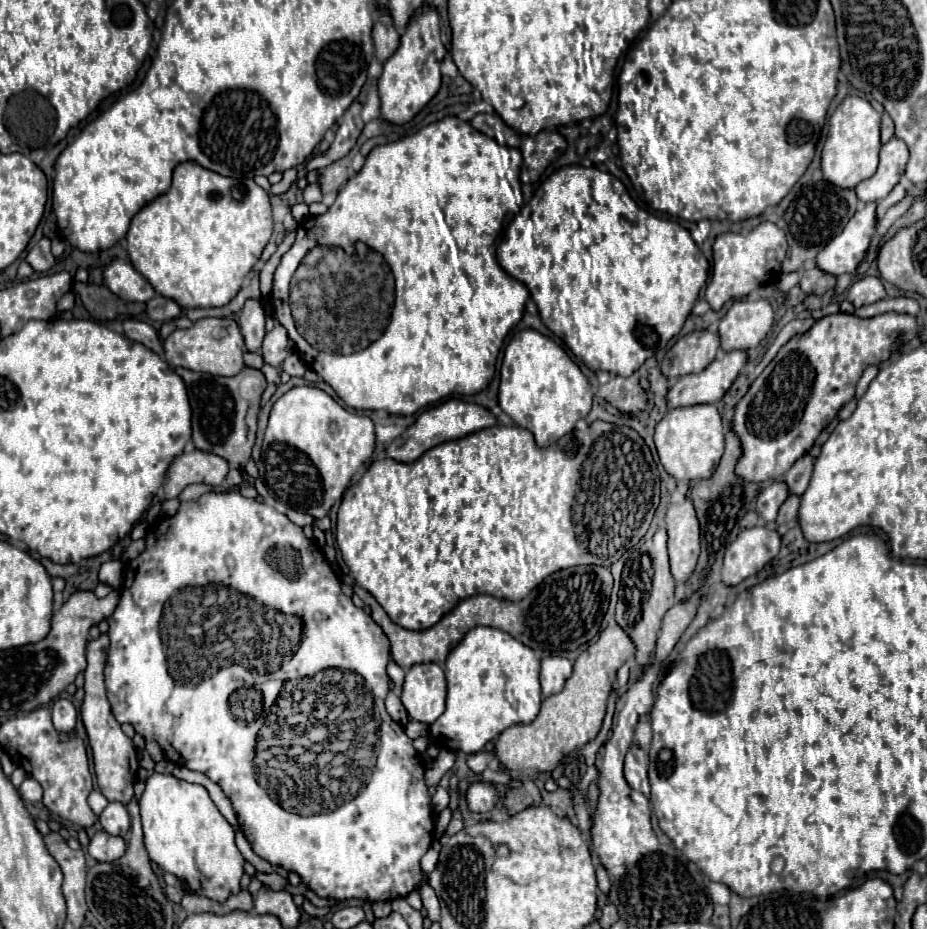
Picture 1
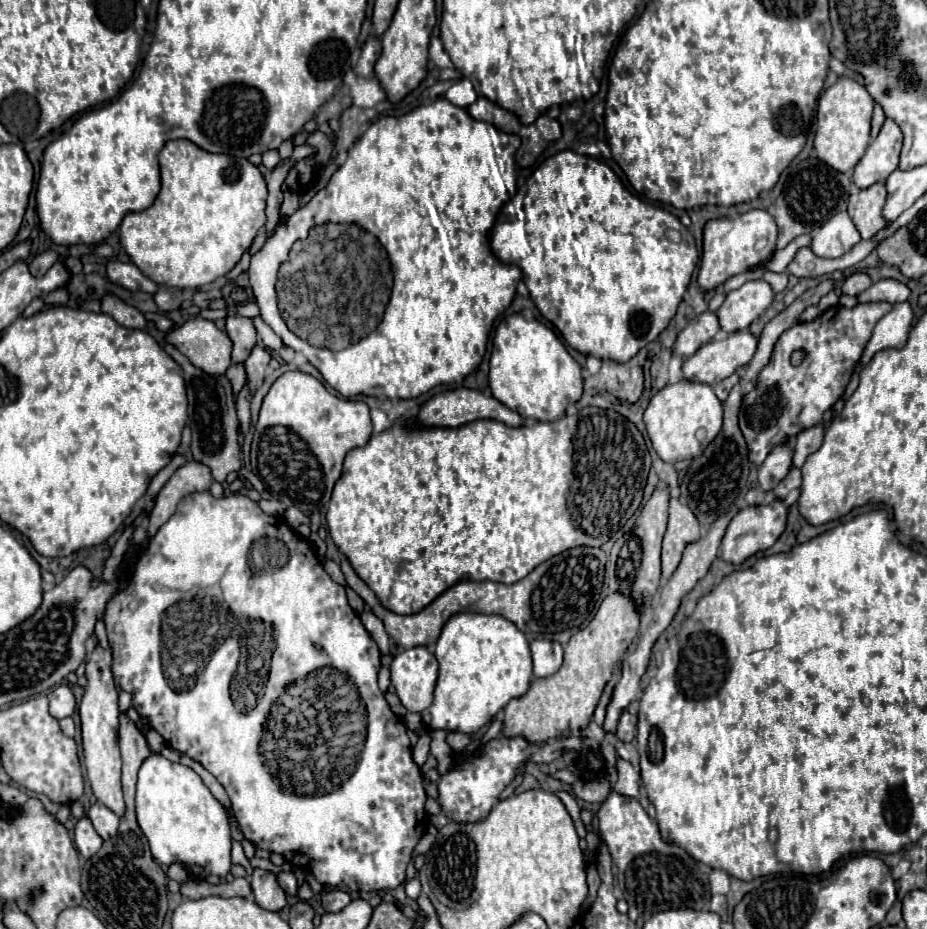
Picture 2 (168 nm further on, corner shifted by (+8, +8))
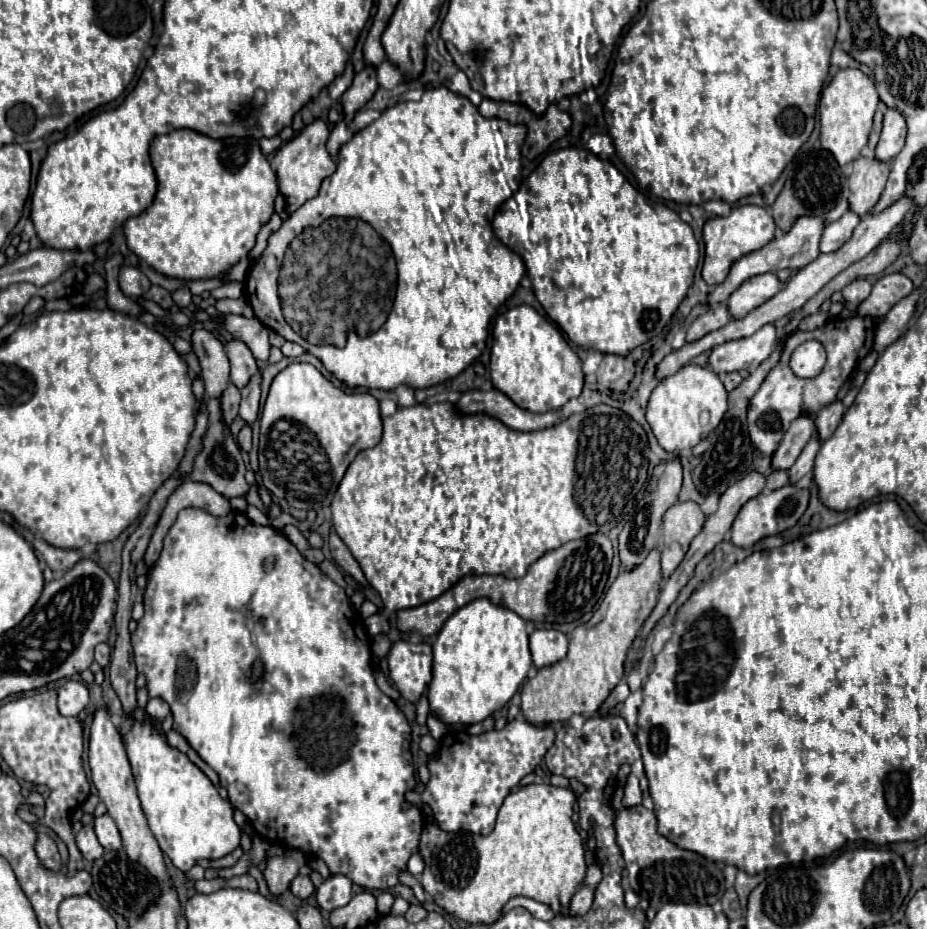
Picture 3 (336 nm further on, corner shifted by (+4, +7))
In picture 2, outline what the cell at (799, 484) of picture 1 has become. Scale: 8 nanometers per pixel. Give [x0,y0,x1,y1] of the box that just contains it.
[793,426,823,468]

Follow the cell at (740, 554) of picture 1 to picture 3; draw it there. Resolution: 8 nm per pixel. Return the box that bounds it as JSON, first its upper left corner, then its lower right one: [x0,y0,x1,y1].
[731,485,809,547]

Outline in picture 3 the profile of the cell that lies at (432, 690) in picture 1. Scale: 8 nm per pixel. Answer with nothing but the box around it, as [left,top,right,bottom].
[387,639,431,703]

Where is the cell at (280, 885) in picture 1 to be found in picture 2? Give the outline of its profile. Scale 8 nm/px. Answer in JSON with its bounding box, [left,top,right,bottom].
[277,872,297,896]

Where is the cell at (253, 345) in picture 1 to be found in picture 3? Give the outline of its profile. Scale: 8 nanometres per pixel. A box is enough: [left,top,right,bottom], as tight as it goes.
[225,339,259,389]

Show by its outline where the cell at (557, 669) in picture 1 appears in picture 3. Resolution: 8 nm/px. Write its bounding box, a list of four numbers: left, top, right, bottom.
[529,629,567,669]

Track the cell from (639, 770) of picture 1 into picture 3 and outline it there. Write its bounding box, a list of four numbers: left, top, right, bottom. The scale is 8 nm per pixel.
[623,775,641,807]

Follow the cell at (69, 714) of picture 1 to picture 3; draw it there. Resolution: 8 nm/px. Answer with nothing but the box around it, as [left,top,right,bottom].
[59,679,89,717]

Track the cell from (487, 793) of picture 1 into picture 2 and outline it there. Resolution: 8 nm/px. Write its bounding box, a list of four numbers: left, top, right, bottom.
[439,738,531,822]

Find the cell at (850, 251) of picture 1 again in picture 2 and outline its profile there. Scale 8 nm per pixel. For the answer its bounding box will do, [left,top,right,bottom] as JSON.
[811,212,861,258]

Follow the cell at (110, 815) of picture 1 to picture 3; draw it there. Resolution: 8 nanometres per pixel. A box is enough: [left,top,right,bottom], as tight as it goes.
[95,815,123,851]

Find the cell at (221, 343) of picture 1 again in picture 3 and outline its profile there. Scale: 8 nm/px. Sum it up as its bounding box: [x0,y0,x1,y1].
[193,331,229,399]

